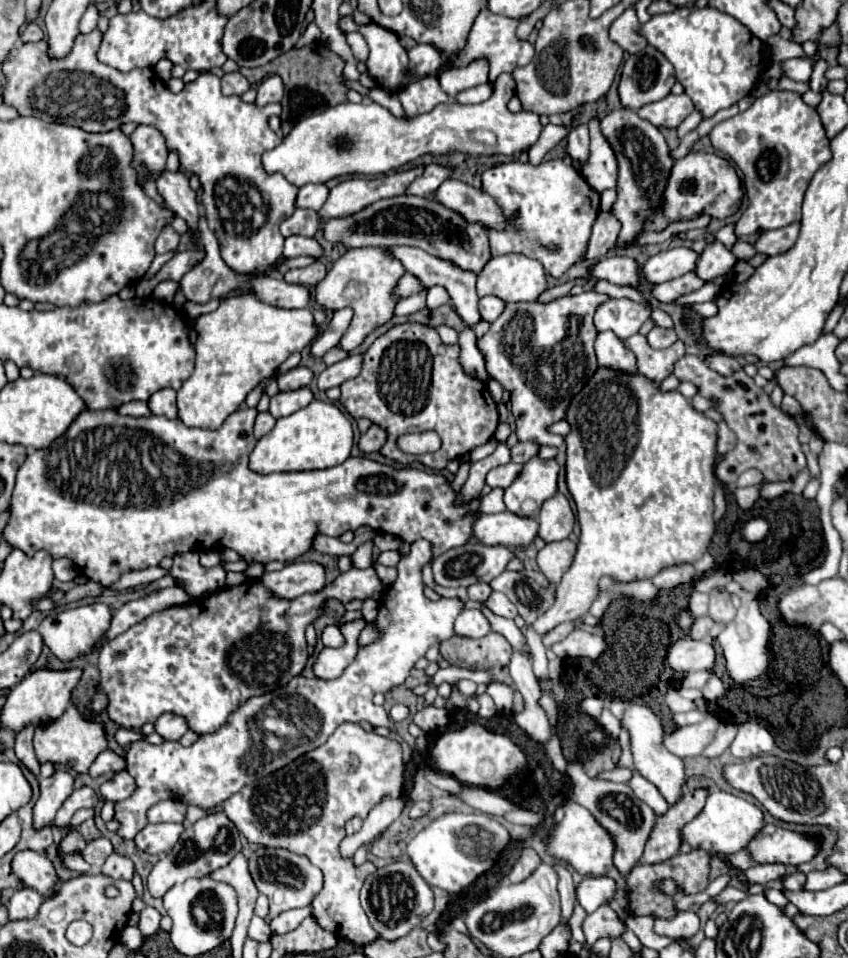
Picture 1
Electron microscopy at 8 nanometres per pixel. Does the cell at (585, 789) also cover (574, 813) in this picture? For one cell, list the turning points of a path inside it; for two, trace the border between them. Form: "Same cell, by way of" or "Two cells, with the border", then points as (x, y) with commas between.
Two cells, with the border (570, 799), (575, 800), (575, 802), (589, 810), (599, 821), (599, 824), (609, 831), (616, 844), (615, 850)

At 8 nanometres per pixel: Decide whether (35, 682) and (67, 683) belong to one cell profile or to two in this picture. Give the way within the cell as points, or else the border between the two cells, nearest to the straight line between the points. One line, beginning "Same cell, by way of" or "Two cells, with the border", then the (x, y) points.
Same cell, by way of (70, 680)

